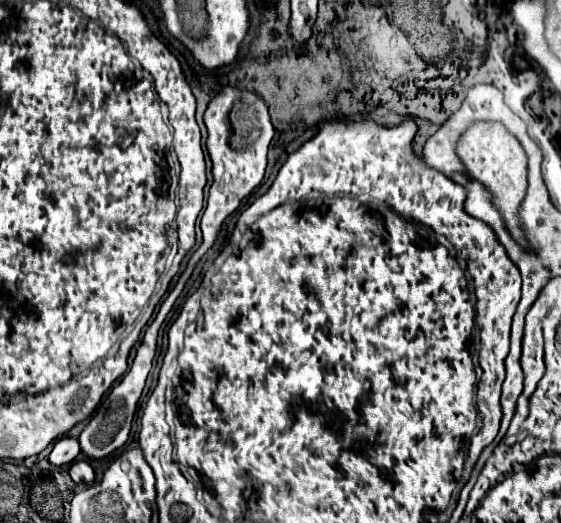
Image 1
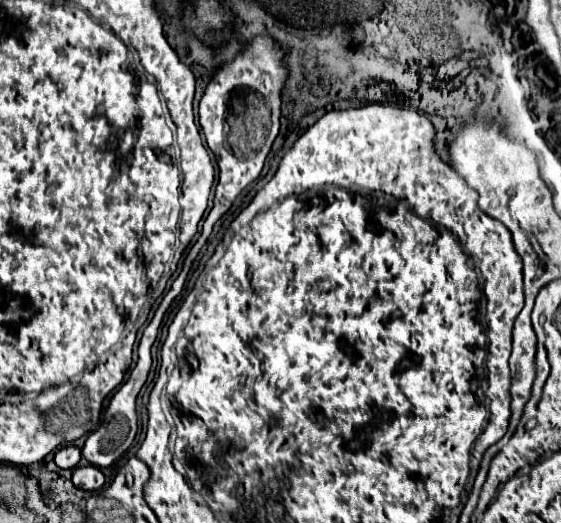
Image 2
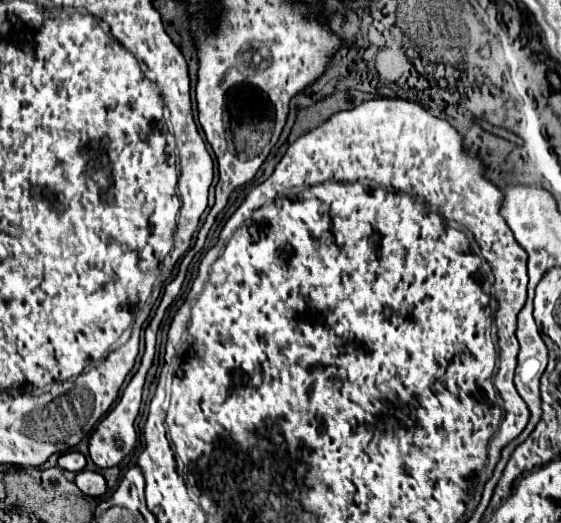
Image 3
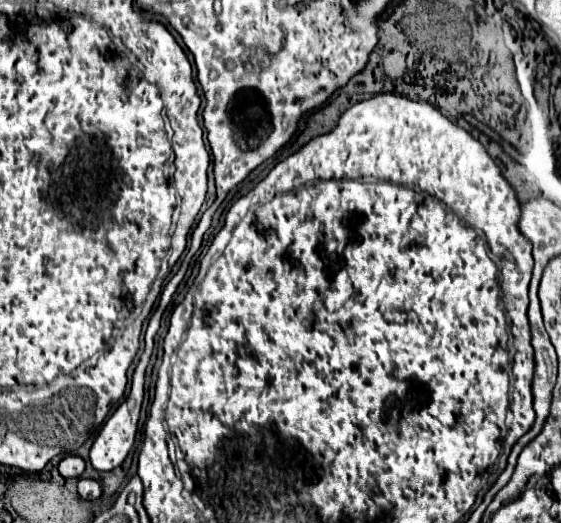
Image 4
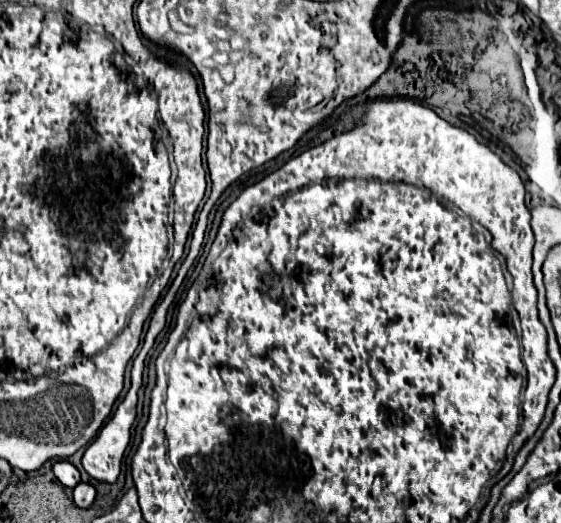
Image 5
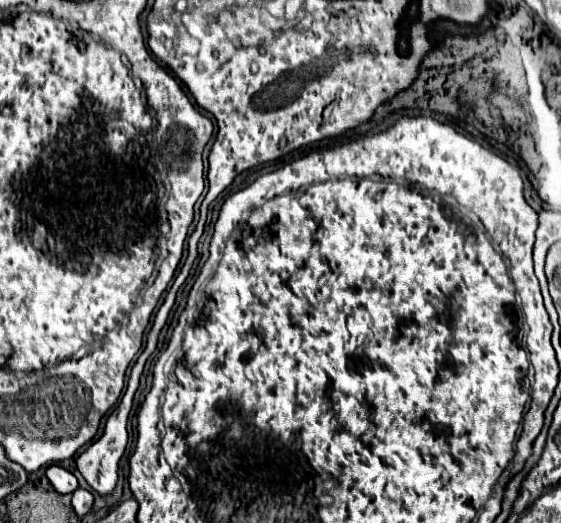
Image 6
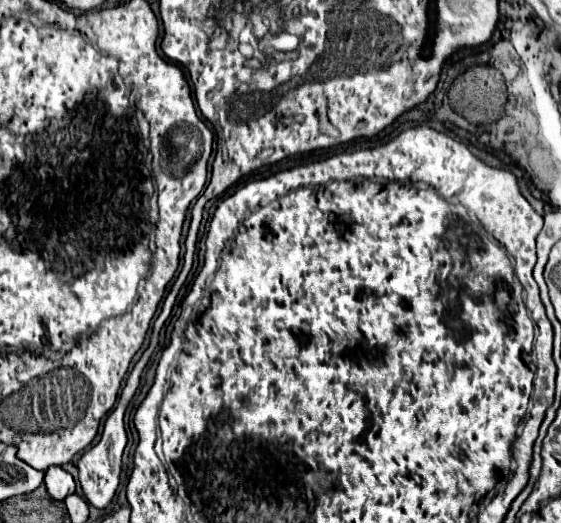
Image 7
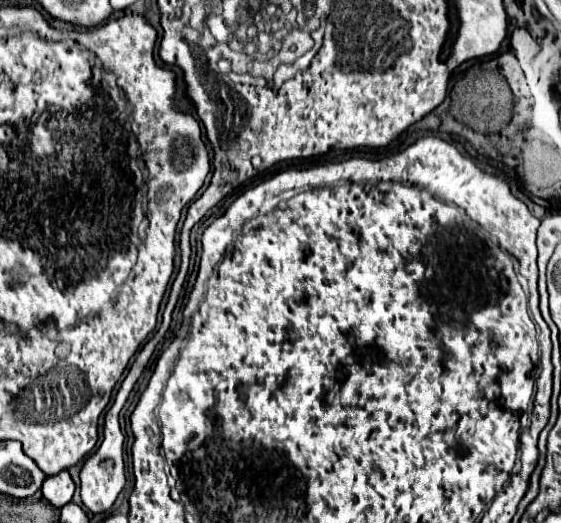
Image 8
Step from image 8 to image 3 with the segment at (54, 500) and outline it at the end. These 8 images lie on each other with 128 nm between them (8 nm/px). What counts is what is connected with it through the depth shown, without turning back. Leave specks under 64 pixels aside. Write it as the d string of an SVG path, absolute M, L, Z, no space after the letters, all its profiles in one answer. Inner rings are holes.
M70 450L70 452L64 452L60 458L58 458L58 466L64 468L64 470L70 470L70 472L80 472L84 468L86 460L84 460L84 454L78 452L78 450Z

